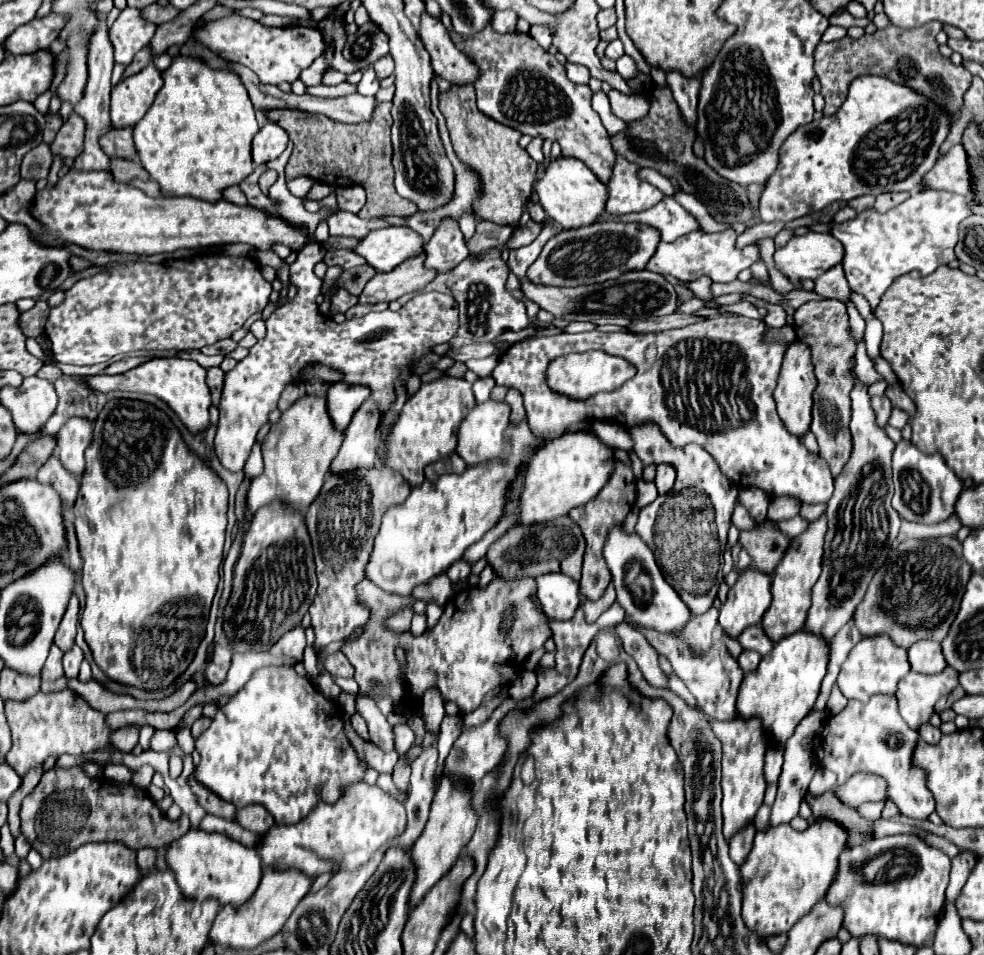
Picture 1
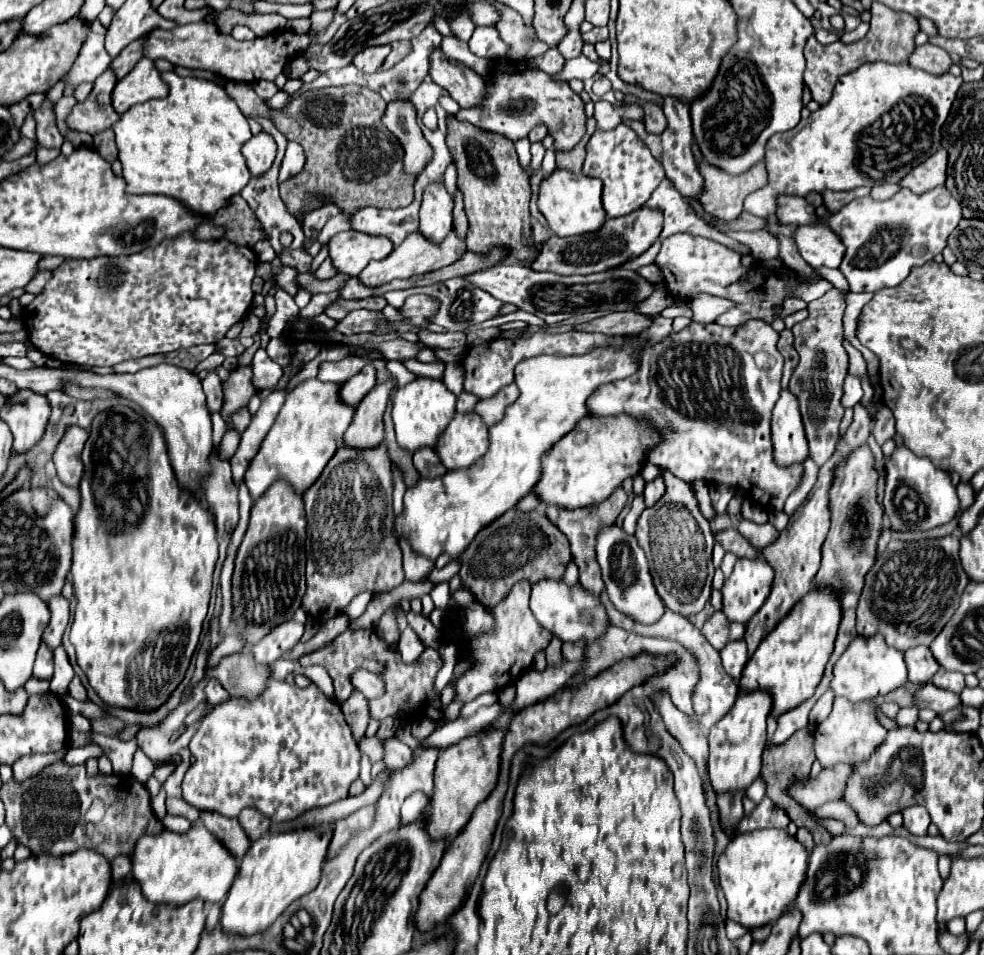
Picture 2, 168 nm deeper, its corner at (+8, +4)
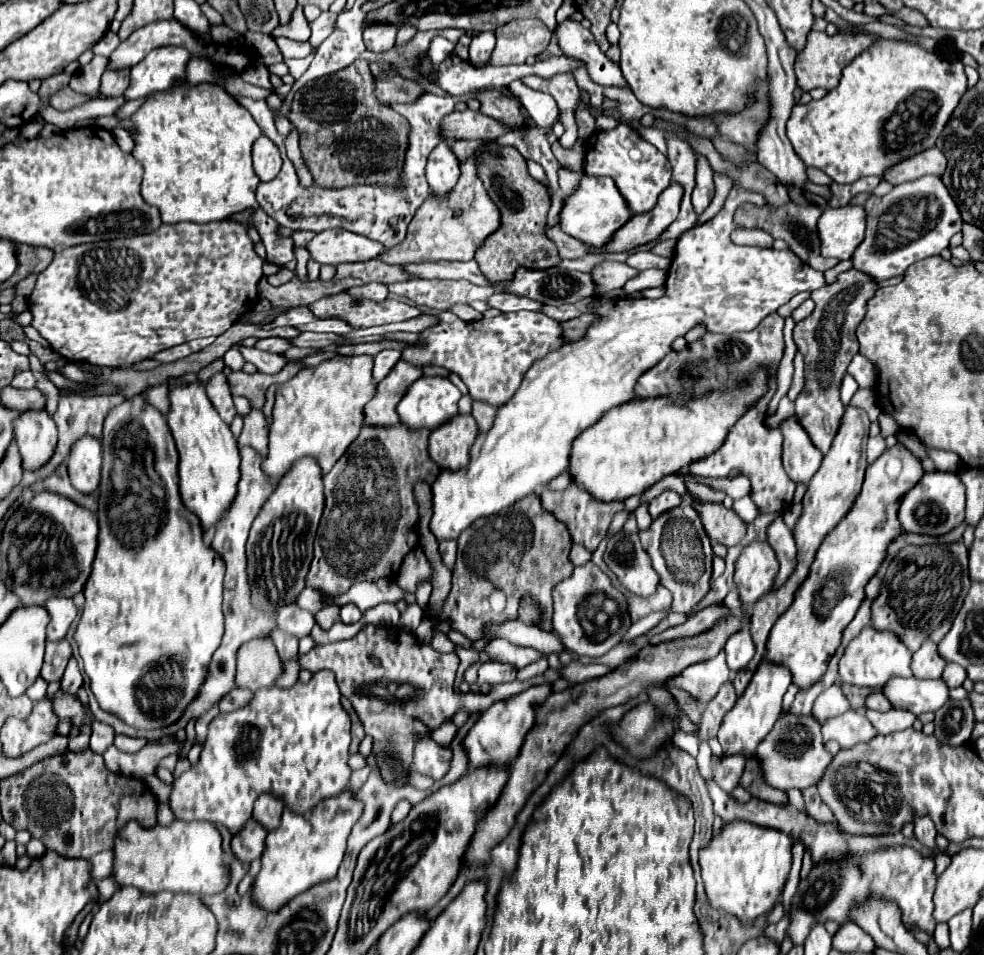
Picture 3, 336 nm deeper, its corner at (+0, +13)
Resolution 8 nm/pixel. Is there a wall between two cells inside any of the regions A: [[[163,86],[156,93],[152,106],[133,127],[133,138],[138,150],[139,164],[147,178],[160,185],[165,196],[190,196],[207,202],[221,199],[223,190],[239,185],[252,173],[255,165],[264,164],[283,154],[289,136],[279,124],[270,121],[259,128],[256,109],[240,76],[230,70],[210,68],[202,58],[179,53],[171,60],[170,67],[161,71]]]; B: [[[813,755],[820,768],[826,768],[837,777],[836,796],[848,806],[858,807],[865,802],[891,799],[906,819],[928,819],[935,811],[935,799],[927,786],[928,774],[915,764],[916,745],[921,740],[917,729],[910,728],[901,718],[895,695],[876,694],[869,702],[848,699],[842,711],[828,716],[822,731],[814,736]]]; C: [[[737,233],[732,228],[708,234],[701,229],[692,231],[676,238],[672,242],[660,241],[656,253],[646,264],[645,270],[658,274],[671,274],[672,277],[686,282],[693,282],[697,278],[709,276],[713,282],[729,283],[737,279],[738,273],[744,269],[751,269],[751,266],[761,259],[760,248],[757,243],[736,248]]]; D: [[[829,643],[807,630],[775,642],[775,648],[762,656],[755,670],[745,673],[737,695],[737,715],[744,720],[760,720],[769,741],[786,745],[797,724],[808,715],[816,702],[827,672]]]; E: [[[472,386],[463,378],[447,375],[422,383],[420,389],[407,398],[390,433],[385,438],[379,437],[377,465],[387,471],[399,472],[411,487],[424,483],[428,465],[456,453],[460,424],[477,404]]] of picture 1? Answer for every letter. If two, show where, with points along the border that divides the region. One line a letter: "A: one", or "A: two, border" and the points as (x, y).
A: two, border (259, 128), (250, 143), (251, 158), (254, 165)
B: two, border (837, 785), (842, 784), (857, 772), (875, 773), (879, 774), (887, 782), (889, 798)
C: one
D: one
E: one

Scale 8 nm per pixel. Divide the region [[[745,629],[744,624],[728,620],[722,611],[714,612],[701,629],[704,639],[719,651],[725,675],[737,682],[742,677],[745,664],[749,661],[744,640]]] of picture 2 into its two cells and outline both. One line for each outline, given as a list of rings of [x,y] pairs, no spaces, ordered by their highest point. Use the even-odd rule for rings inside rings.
[[[716,611],[704,622],[701,631],[704,639],[719,651],[728,642],[744,639],[745,629],[744,624],[732,622],[722,611]]]
[[[744,639],[728,642],[724,648],[719,650],[721,667],[724,668],[725,675],[734,681],[739,681],[742,677],[745,664],[749,661],[747,645]]]

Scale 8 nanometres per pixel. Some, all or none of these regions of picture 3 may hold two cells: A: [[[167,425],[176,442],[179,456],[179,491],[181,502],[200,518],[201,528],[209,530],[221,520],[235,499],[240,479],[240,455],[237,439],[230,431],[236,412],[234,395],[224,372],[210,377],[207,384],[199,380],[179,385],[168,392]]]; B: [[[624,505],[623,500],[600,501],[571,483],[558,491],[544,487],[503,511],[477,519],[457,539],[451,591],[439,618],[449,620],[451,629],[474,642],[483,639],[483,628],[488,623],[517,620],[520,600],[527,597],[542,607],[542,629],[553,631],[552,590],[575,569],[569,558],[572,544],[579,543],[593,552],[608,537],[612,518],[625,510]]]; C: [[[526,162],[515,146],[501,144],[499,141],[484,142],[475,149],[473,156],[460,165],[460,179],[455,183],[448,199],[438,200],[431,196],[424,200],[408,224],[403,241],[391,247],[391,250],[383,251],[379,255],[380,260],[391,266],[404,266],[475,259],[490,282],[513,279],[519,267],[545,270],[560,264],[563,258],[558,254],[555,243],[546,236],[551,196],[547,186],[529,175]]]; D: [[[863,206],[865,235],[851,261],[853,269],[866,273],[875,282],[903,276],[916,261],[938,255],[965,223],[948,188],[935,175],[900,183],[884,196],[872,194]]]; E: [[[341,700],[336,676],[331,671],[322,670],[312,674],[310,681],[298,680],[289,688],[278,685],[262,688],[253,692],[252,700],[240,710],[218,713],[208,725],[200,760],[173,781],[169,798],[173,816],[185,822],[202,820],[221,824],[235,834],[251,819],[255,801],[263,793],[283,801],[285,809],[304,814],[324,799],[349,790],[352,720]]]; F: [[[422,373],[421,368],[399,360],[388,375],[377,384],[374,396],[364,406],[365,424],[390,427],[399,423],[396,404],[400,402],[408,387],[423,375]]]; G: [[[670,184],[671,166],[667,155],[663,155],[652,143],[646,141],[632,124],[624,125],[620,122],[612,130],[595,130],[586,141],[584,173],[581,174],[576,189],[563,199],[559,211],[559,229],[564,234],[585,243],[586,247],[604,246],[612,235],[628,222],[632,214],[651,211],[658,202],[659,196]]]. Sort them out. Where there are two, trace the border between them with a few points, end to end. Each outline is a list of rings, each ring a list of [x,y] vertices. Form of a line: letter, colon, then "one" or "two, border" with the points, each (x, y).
A: two, border (206, 384), (205, 393), (207, 397), (219, 416), (229, 425)
B: two, border (538, 493), (542, 506), (564, 524), (573, 542)
C: two, border (482, 145), (474, 164), (476, 174), (499, 211), (500, 223), (474, 252), (474, 258)
D: one
E: one
F: one
G: two, border (584, 173), (610, 177), (627, 207), (633, 213)

